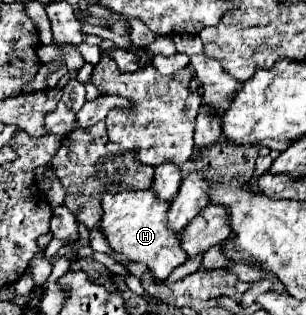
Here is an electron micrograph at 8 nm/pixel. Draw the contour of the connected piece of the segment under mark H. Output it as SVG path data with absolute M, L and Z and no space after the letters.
M124 190L118 194L104 192L102 196L102 208L104 216L100 220L100 228L106 234L110 246L114 252L128 256L134 262L142 262L150 268L150 272L158 280L166 280L174 268L182 266L188 260L188 254L184 254L180 246L180 234L172 234L168 230L168 204L164 200L156 198L154 190Z

